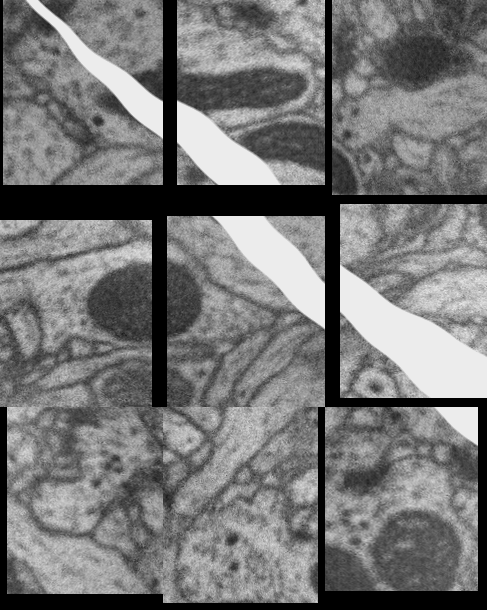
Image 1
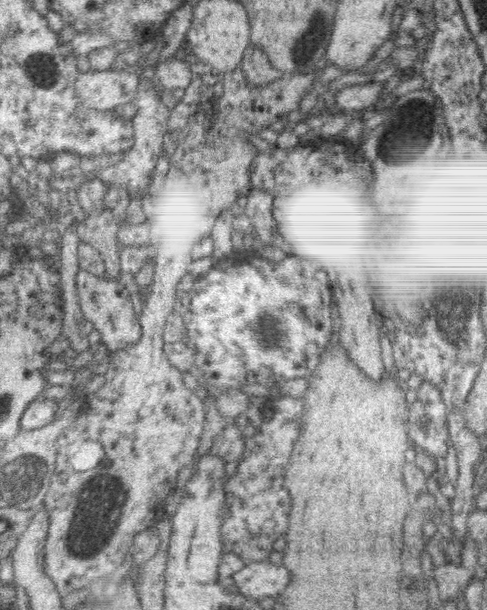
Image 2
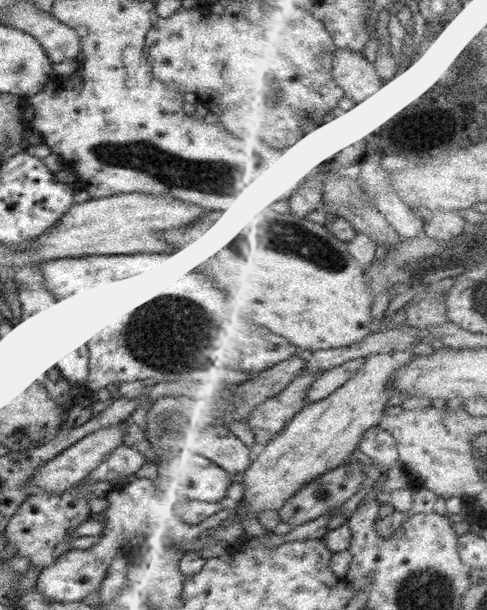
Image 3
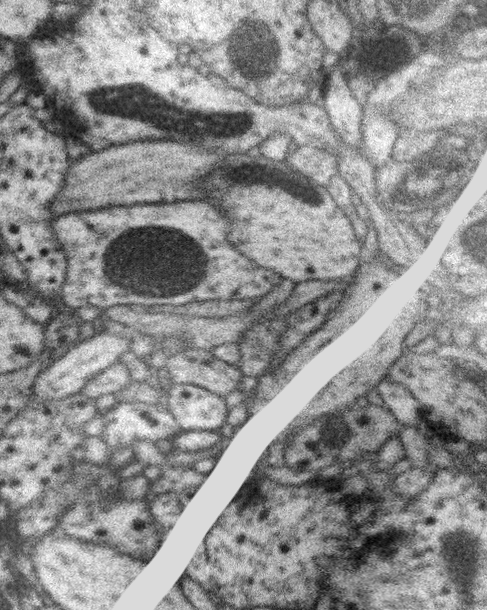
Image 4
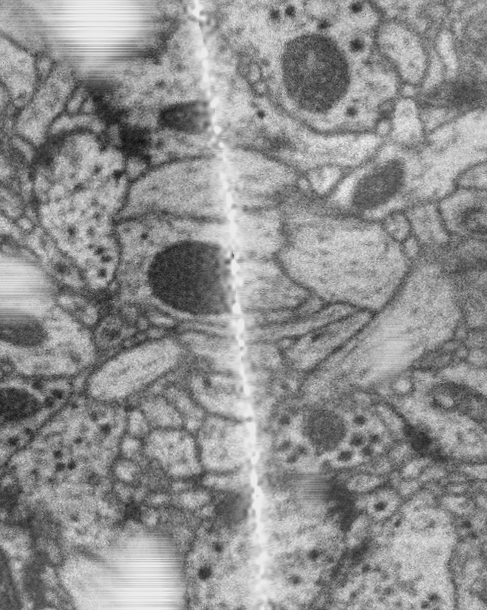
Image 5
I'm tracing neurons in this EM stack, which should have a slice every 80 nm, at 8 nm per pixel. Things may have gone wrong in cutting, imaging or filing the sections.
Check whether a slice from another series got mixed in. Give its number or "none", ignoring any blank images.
2

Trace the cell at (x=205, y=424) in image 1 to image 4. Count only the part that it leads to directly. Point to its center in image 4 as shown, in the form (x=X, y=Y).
(x=197, y=367)

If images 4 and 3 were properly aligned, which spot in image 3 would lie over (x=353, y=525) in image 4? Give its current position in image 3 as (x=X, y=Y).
(x=341, y=574)

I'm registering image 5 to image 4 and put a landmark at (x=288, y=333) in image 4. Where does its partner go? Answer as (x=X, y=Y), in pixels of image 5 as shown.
(x=304, y=351)

